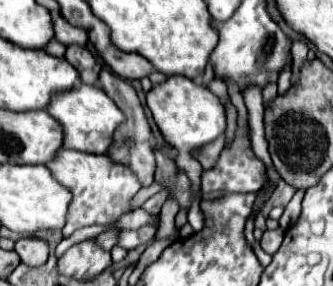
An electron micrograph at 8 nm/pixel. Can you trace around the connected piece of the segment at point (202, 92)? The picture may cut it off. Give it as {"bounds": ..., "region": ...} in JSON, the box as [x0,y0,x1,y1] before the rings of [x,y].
{"bounds":[147,75,225,232],"region":[[[169,75],[163,83],[153,85],[151,91],[147,93],[147,107],[153,113],[153,121],[157,123],[159,131],[163,133],[165,141],[177,149],[175,162],[179,172],[185,172],[191,181],[191,191],[194,201],[188,211],[187,221],[195,232],[203,228],[204,216],[200,209],[201,195],[196,195],[200,191],[201,173],[203,171],[200,163],[193,160],[191,149],[201,147],[205,143],[211,143],[213,139],[219,137],[219,133],[225,131],[225,109],[219,103],[219,99],[207,89],[185,75]]]}

